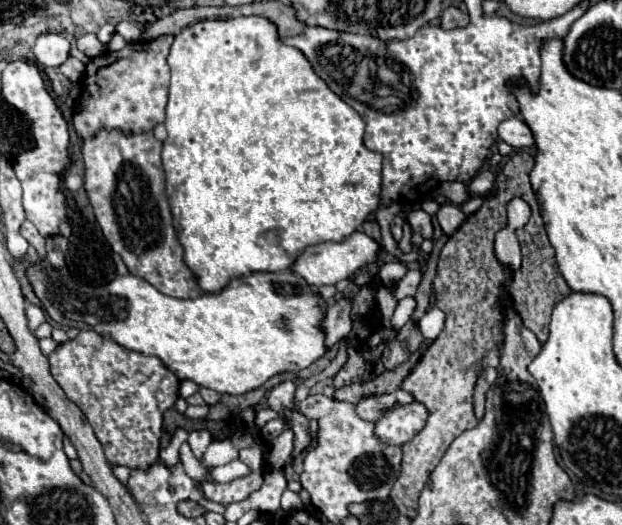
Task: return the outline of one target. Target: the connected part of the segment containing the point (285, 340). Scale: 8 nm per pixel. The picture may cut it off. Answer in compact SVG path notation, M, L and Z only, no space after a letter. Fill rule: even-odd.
M54 235L46 239L46 257L26 267L28 281L42 301L44 311L52 321L60 327L76 327L90 329L100 333L102 337L112 339L124 349L138 351L144 355L160 357L162 363L180 379L190 379L200 387L214 389L218 393L242 395L252 389L264 385L270 377L284 371L298 373L300 369L310 367L318 361L324 349L324 333L320 331L320 321L324 311L318 303L318 293L314 287L306 285L302 277L290 271L274 271L274 273L250 273L244 277L232 279L220 293L202 293L196 299L176 299L160 293L148 281L136 275L116 277L114 281L90 287L82 285L64 261L68 241L62 235Z

